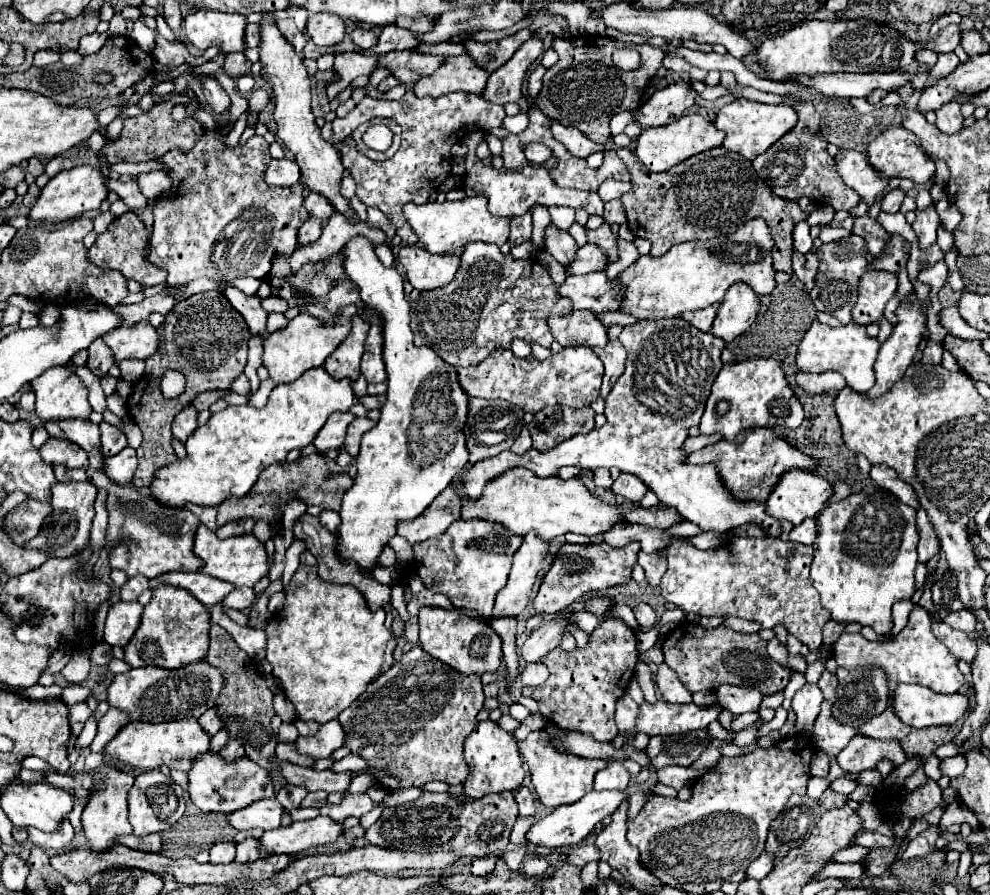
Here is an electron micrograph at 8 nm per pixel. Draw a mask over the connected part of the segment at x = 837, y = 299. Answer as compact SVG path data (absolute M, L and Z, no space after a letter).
M851 235L841 241L833 243L823 243L817 249L819 257L819 273L815 277L815 287L811 289L811 299L817 307L817 311L825 311L839 319L841 325L847 325L851 321L851 309L855 307L857 301L857 289L859 289L859 279L867 271L867 259L865 259L867 247L865 241L859 235Z

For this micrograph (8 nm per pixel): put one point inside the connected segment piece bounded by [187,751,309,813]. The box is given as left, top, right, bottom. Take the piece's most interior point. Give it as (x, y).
(216, 786)

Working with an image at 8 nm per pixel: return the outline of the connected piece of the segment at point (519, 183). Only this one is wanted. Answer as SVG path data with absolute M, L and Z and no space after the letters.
M473 131L467 135L465 143L468 147L468 153L465 158L465 177L463 177L463 191L467 195L485 195L489 199L489 209L495 215L501 217L515 217L531 211L535 205L541 207L553 207L553 205L569 205L575 209L583 209L589 215L603 215L603 201L595 191L577 191L577 189L563 189L555 185L551 179L549 171L545 167L523 167L523 169L493 169L485 167L475 154L478 144L484 136L483 131Z

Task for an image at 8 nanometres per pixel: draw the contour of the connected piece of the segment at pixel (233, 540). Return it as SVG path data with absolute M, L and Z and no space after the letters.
M199 525L197 537L195 537L195 555L205 561L205 565L201 567L201 573L229 581L235 587L243 587L243 585L253 587L269 571L265 545L253 533L229 537L229 539L217 539L217 535L211 529L207 529L205 525Z

